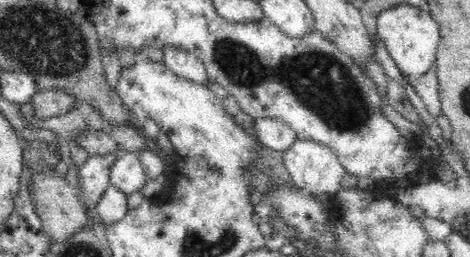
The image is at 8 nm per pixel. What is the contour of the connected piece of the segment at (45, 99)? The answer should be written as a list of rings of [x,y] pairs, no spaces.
[[[38,89],[38,93],[32,97],[31,102],[35,117],[43,120],[65,114],[80,105],[76,98],[63,90],[56,89]]]

